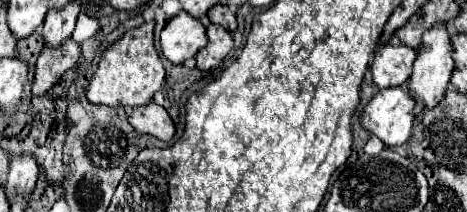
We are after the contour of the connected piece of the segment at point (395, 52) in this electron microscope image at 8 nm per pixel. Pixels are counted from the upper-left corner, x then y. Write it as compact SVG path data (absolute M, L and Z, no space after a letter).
M389 43L389 45L379 47L375 51L375 59L371 65L373 83L379 89L405 85L411 77L415 57L417 57L417 51L403 43L399 43L399 45Z

